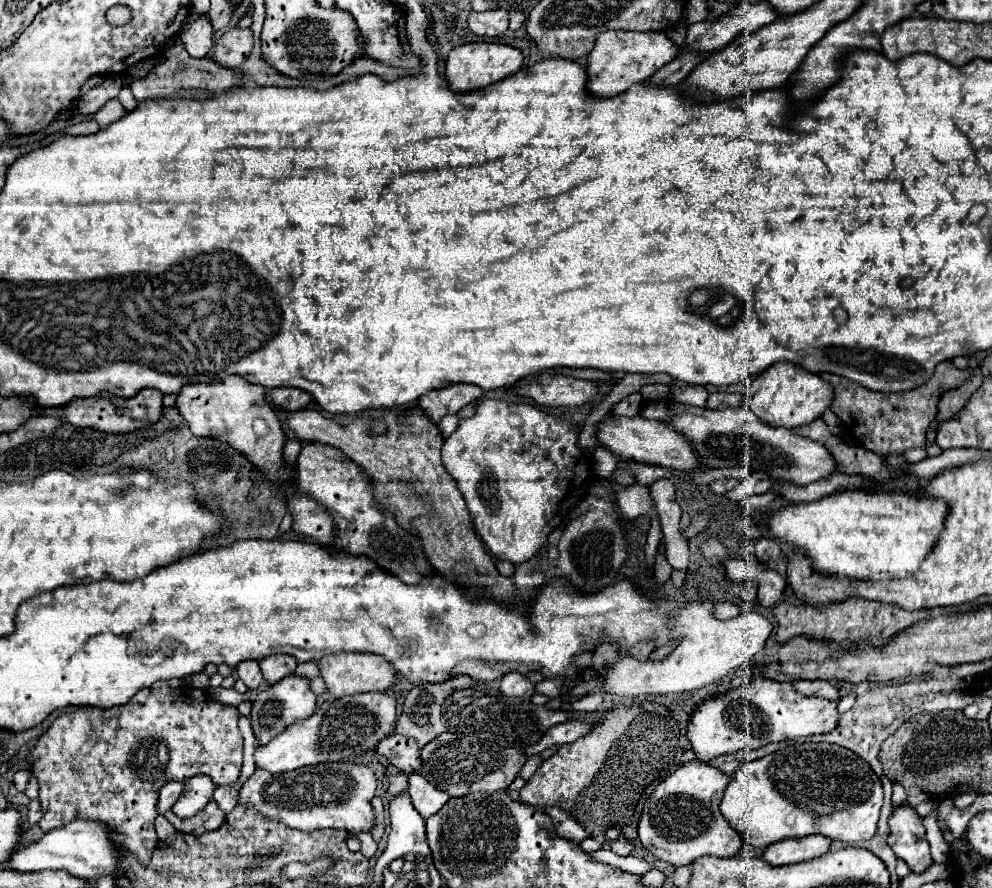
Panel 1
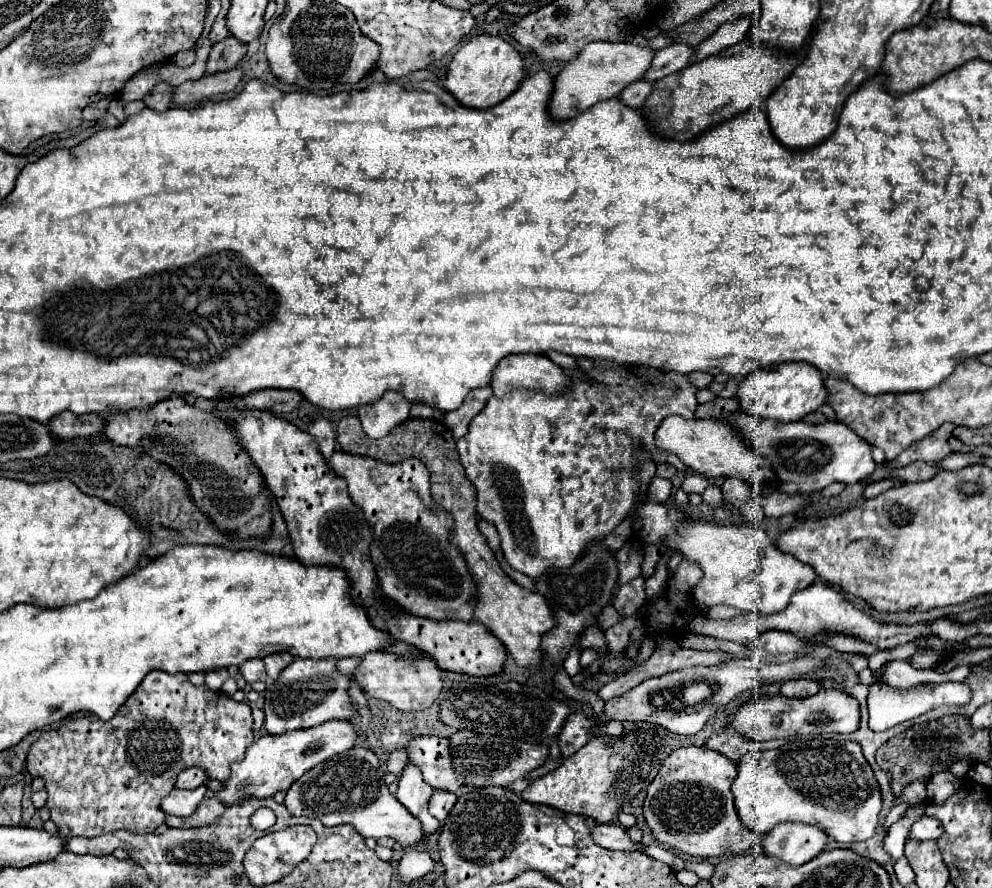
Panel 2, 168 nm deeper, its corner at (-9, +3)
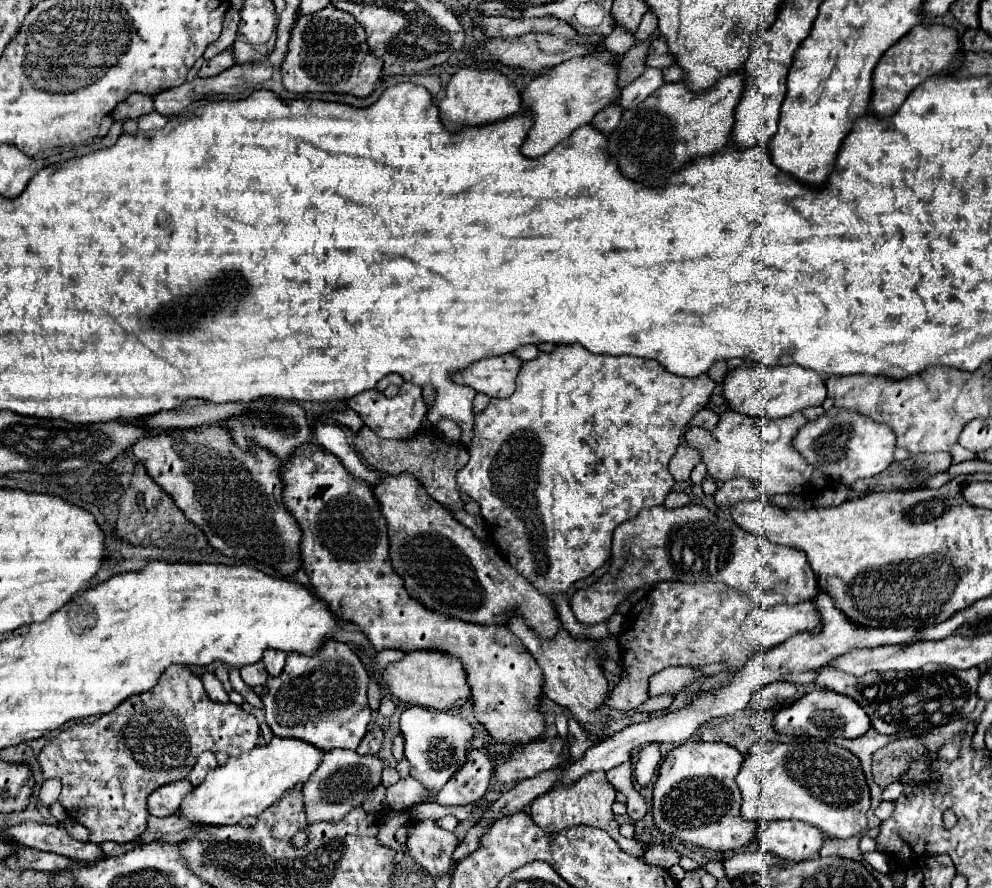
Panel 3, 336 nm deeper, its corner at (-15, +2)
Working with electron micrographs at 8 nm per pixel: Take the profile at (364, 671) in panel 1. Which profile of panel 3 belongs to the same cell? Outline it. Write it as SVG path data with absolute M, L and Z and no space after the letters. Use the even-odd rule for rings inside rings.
M417 650L407 652L399 662L389 664L383 672L381 684L389 690L393 698L397 698L405 706L423 706L429 710L451 710L467 704L471 690L465 680L465 668L455 656L447 656L435 650Z

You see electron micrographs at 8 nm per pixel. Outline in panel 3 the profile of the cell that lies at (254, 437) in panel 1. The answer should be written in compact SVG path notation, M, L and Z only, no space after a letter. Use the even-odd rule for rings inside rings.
M301 444L287 460L283 460L279 476L283 478L283 506L297 518L303 532L301 558L303 568L311 580L313 590L323 598L329 608L347 622L361 626L365 636L377 650L395 648L403 652L413 650L437 650L461 660L467 672L467 684L471 686L471 698L475 704L475 718L489 730L495 742L531 742L543 732L543 718L539 714L539 694L543 674L521 640L503 624L471 624L439 612L423 608L415 598L407 596L403 580L395 576L389 560L389 542L385 518L373 500L373 488L365 480L355 478L337 456L321 448L319 444Z

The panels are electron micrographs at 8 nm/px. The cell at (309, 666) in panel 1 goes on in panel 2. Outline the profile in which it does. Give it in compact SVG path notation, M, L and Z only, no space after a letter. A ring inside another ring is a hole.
M348 657L339 659L337 663L337 671L339 671L341 675L350 677L356 667L360 664L361 659L361 657Z

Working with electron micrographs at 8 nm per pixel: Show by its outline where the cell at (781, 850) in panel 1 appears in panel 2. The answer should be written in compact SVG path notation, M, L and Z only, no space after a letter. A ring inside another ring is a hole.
M783 823L781 827L773 827L769 835L763 835L765 853L789 865L811 861L825 849L827 841L829 837L821 829L801 823Z

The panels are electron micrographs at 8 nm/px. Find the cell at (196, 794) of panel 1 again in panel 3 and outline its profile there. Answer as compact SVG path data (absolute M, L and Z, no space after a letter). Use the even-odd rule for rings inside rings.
M179 780L175 784L165 784L163 788L155 790L149 800L147 800L147 808L153 816L169 816L169 814L177 814L181 810L181 802L183 798L193 790L189 780Z

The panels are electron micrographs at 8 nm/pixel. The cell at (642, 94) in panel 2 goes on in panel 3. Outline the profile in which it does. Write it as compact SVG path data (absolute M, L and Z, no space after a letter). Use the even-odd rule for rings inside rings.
M609 104L607 108L603 108L593 120L591 124L595 128L599 128L603 134L609 134L611 130L615 130L621 122L621 116L623 116L623 108L621 104Z

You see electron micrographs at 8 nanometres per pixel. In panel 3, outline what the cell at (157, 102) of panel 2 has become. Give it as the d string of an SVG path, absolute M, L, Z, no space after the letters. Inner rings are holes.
M135 92L133 96L129 96L127 100L119 102L119 106L113 110L113 118L117 122L123 122L123 118L133 118L137 120L139 116L143 114L149 114L153 112L153 98L147 96L147 94L141 94L141 92Z

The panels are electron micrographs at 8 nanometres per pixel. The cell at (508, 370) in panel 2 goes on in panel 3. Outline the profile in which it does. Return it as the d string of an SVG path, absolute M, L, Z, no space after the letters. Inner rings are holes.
M515 354L495 356L475 362L471 368L459 372L455 380L483 392L491 398L507 398L515 392L515 380L523 368L523 360Z

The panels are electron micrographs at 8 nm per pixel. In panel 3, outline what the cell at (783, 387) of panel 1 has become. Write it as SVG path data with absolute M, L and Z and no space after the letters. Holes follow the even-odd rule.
M753 361L743 362L737 370L725 376L723 392L725 392L725 400L729 402L731 410L739 414L747 414L747 416L773 418L773 420L791 416L811 406L821 406L823 400L827 398L825 380L817 372L811 372L797 364L771 368L771 366Z

